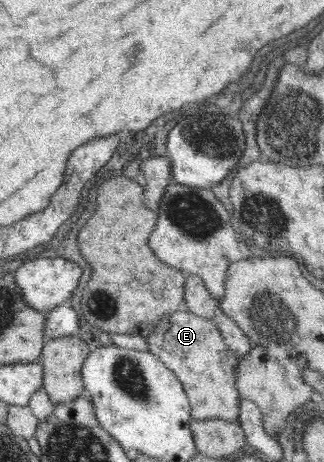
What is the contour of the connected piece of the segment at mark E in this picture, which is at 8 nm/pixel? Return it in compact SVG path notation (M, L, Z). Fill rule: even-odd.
M185 308L166 313L146 339L148 351L158 356L182 383L191 406L191 420L239 420L239 356L226 344L216 324Z

